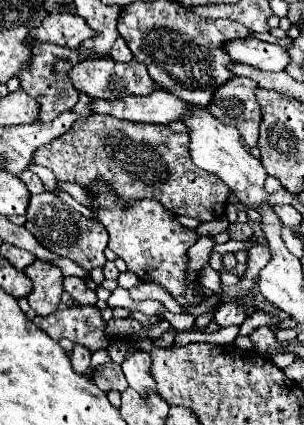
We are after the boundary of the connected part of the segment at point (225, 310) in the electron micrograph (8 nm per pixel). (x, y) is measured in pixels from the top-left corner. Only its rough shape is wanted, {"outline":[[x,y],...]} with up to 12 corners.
{"outline":[[239,298],[223,302],[213,320],[219,326],[243,324],[247,318]]}

